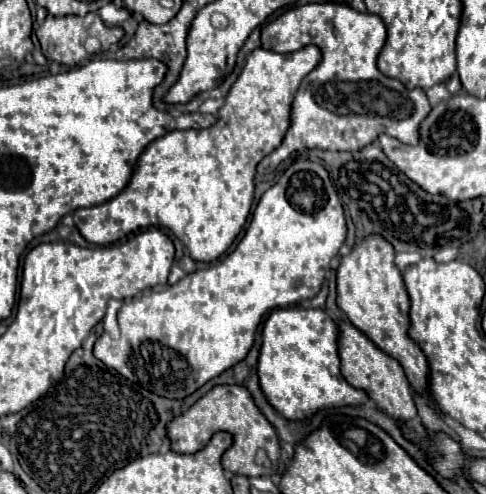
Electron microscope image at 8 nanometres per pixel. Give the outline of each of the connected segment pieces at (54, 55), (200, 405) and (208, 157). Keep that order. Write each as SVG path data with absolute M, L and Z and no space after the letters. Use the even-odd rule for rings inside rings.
M92 12L92 14L86 14L84 18L82 16L62 16L62 18L46 16L44 24L36 30L36 36L38 36L38 42L42 46L42 54L48 60L54 60L54 62L60 62L60 64L66 64L66 66L78 66L84 58L88 58L84 44L90 36L100 40L102 50L108 50L108 46L118 42L124 36L124 32L122 32L122 28L116 28L116 26L114 28L104 26L100 16Z
M214 386L206 396L202 396L188 412L182 416L174 418L168 424L168 436L172 442L174 452L182 454L194 454L206 446L206 442L212 438L216 432L230 432L234 436L232 448L224 452L224 468L232 474L242 474L248 478L264 476L264 474L274 474L278 472L278 462L280 462L280 440L276 434L276 428L266 420L266 416L260 412L260 408L254 404L252 394L244 386ZM258 448L264 448L268 458L270 458L270 468L256 464L256 452Z
M308 44L306 48L292 54L278 54L272 50L256 48L248 56L240 78L230 88L226 102L220 108L218 122L204 130L174 130L150 142L146 150L140 154L130 184L118 196L114 196L104 204L78 208L74 212L74 222L80 234L92 244L112 244L140 228L155 225L170 228L178 236L178 240L188 248L192 260L196 262L218 260L232 246L232 242L236 240L236 236L240 234L240 230L248 220L254 200L256 164L264 156L268 156L274 148L278 148L278 144L282 142L284 134L290 128L290 118L292 118L290 110L292 110L294 94L300 82L304 80L304 76L310 74L320 60L322 60L322 52L314 44Z

